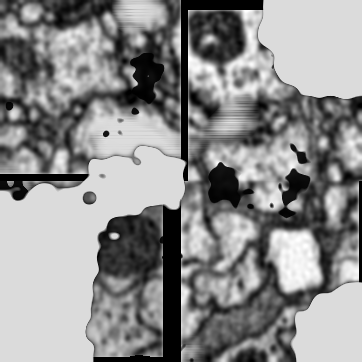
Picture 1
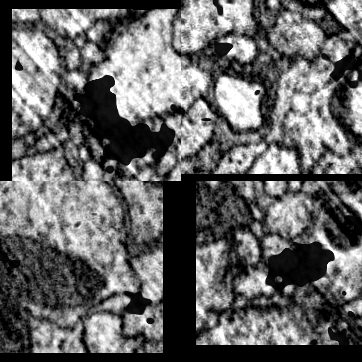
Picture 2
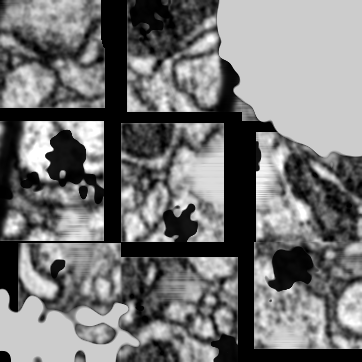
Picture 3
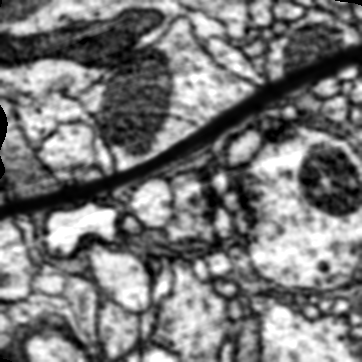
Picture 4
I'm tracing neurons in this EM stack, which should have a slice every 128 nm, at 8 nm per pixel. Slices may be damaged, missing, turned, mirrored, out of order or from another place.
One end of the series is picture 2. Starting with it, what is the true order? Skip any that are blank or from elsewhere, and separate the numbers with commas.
2, 1, 4, 3

